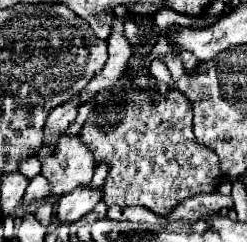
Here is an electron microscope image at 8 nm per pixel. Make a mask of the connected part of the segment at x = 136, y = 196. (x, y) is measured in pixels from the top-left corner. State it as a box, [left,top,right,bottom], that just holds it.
[79,71,223,215]

